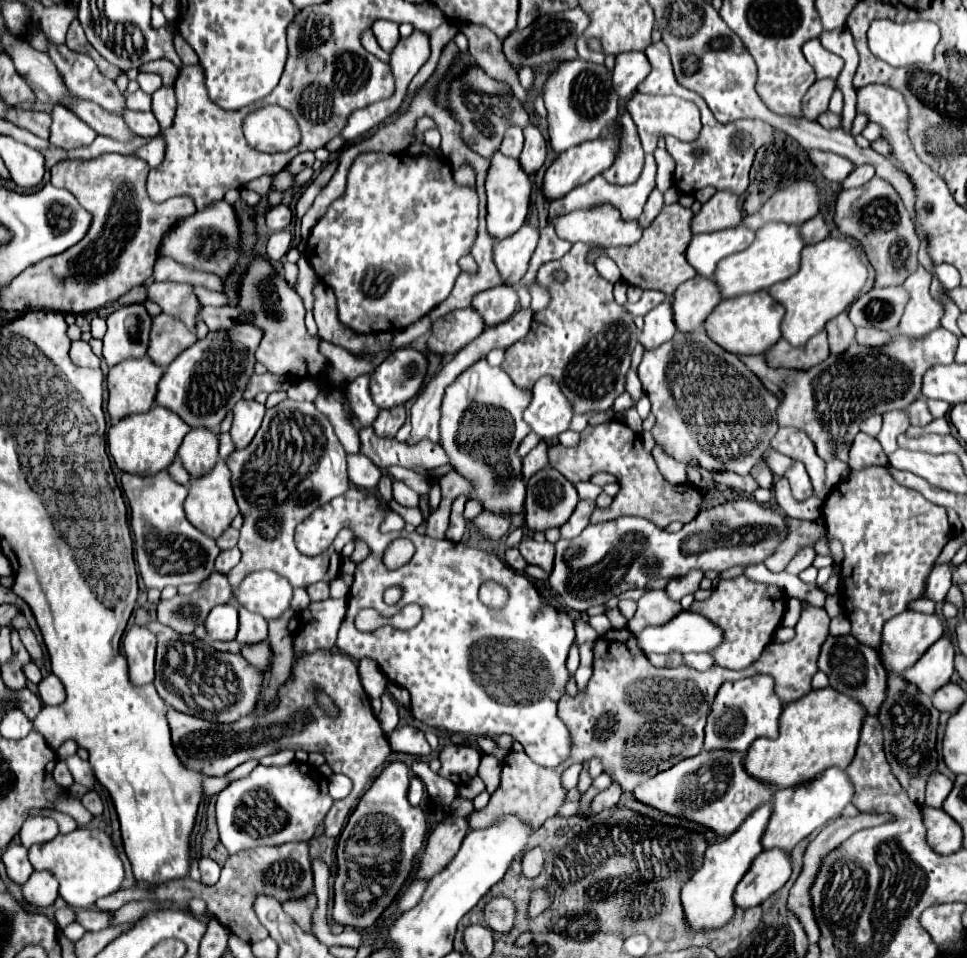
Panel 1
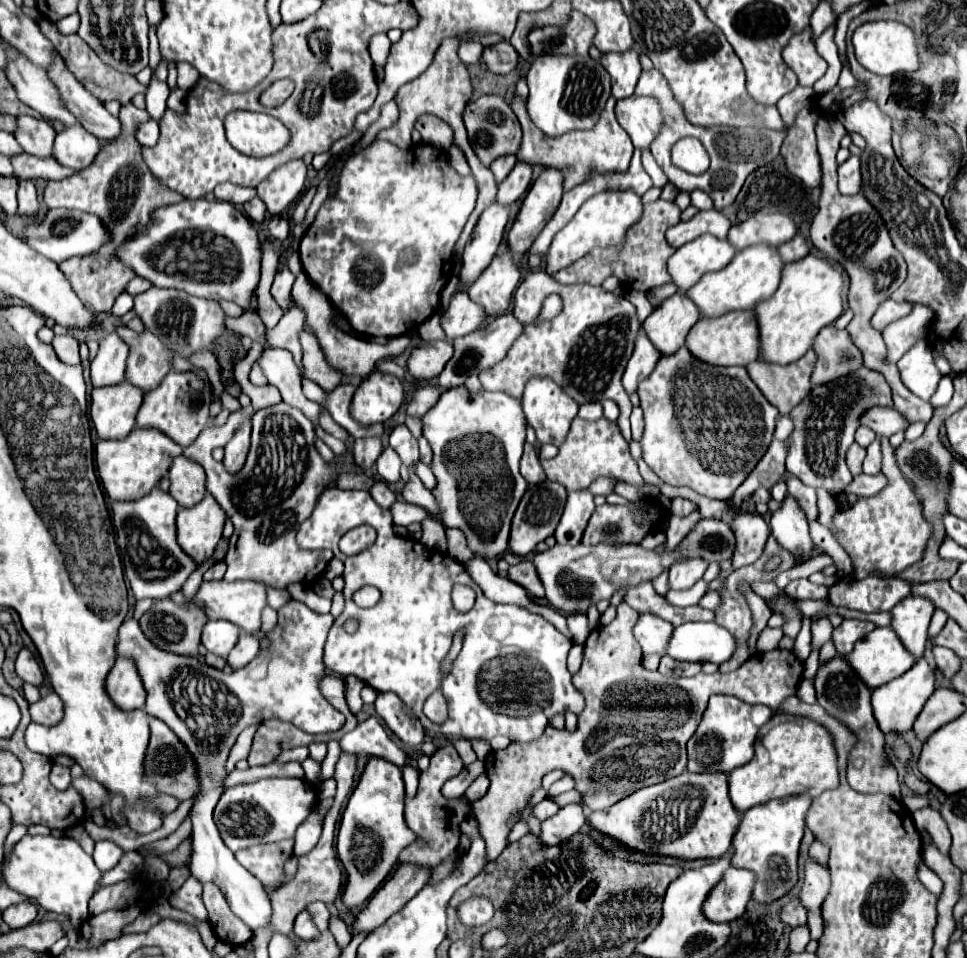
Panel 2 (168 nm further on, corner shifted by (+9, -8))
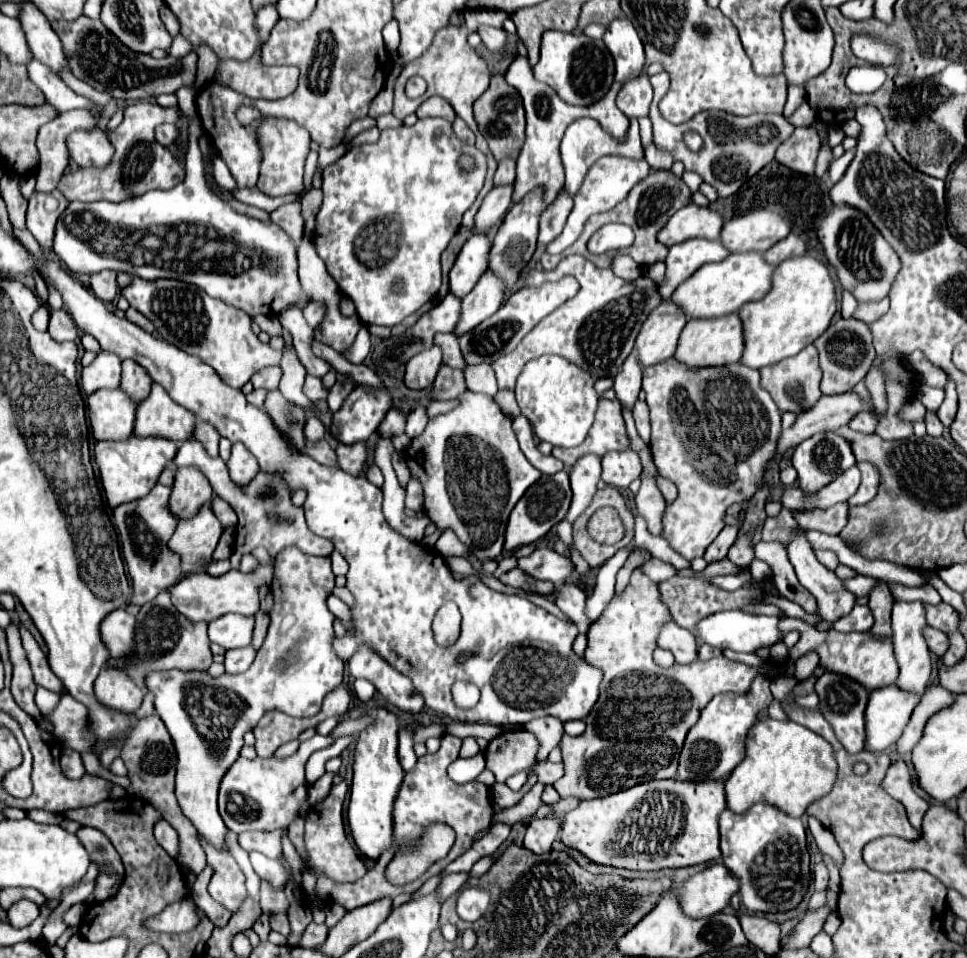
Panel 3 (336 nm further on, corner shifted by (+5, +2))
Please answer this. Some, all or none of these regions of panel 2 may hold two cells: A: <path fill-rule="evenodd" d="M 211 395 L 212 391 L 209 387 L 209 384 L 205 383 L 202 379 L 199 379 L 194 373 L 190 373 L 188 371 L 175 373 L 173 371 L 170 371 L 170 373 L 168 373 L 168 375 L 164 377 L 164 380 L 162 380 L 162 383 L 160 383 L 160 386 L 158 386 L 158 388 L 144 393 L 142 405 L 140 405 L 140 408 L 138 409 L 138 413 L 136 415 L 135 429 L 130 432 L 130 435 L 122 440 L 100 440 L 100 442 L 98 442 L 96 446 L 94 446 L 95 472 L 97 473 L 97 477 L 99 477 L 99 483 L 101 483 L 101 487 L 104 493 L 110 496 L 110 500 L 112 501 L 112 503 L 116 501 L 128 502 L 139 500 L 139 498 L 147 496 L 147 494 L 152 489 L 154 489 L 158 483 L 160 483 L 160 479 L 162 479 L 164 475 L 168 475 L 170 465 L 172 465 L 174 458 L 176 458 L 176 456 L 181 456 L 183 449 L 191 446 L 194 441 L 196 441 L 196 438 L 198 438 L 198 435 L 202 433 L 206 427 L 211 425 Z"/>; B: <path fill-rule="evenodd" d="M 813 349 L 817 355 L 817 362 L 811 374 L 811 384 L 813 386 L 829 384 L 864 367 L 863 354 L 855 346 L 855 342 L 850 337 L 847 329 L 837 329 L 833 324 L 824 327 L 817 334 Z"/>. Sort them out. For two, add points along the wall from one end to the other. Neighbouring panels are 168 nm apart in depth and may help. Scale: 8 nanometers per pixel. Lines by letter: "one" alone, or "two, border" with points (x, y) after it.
A: two, border (135, 429), (145, 427), (159, 429), (173, 439), (182, 449)
B: one

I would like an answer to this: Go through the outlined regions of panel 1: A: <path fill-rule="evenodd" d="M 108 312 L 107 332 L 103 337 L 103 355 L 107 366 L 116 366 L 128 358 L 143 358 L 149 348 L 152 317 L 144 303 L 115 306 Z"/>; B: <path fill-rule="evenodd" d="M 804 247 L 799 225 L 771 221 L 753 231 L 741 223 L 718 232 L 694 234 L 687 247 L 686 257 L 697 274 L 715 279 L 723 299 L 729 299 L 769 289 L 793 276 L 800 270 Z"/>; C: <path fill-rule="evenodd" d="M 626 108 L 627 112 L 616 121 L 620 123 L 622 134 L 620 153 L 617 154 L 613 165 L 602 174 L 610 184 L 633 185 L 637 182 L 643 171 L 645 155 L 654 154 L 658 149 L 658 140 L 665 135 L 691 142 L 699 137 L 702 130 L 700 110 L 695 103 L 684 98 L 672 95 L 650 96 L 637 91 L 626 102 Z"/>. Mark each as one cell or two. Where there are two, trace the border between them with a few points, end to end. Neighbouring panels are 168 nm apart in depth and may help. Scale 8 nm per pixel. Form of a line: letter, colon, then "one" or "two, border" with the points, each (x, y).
A: one
B: two, border (755, 231), (754, 239), (745, 249), (723, 257), (718, 262), (712, 277)
C: two, border (626, 112), (636, 128), (641, 148), (645, 154)

